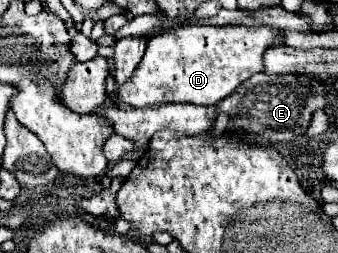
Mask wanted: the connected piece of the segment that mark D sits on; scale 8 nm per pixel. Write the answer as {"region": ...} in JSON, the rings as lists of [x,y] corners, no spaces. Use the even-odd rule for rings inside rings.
{"region":[[[183,25],[173,31],[153,35],[147,41],[147,51],[133,71],[131,79],[117,87],[117,99],[129,107],[159,107],[165,103],[193,103],[215,105],[237,85],[247,81],[253,73],[263,71],[263,51],[269,45],[281,45],[283,33],[271,27],[209,27],[209,25]]]}

